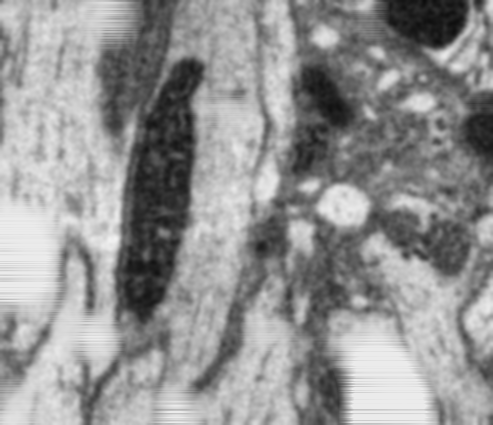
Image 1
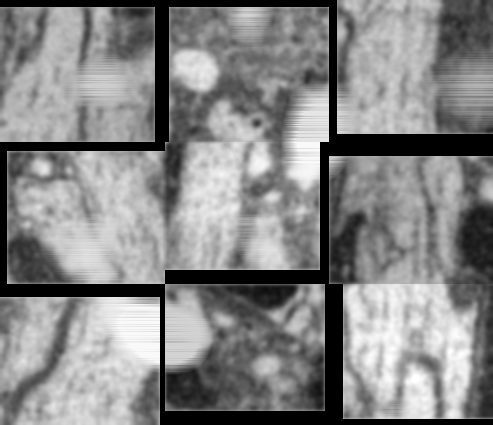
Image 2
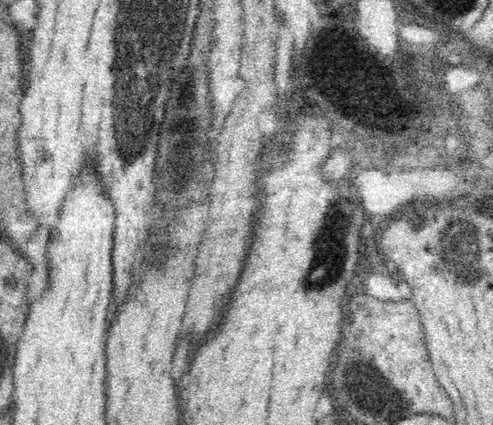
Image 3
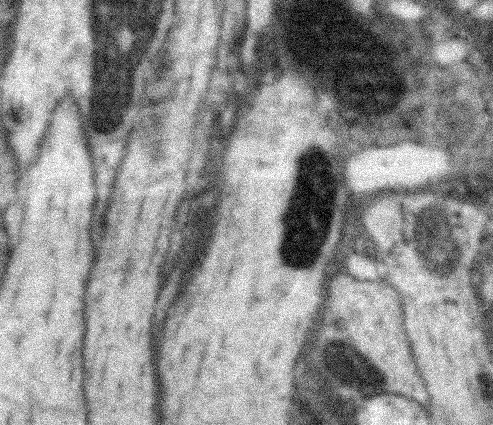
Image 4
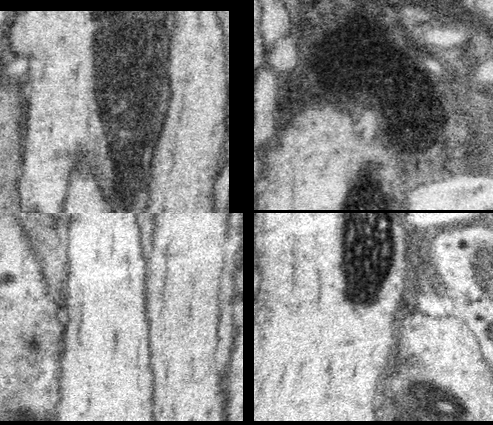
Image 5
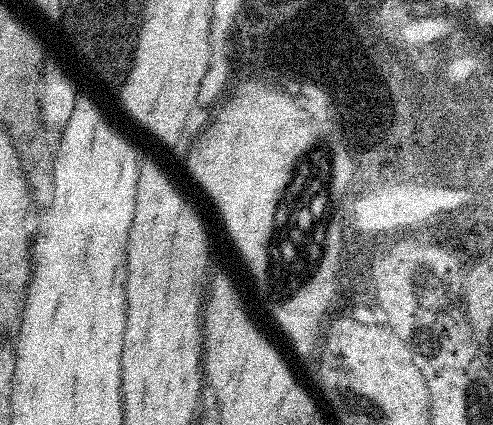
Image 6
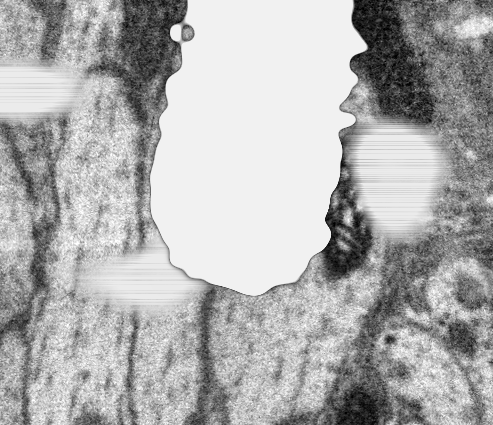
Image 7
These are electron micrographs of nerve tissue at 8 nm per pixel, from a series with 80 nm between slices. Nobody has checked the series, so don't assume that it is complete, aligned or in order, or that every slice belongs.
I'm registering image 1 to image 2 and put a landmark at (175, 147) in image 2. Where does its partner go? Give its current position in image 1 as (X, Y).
(184, 161)

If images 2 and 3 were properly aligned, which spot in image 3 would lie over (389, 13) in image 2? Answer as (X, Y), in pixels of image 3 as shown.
(66, 1)

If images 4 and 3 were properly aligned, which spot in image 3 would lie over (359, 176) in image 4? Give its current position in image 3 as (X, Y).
(387, 198)

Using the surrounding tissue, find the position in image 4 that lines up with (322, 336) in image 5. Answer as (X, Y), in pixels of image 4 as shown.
(258, 285)

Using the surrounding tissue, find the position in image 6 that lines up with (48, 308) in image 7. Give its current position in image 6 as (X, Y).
(39, 293)

